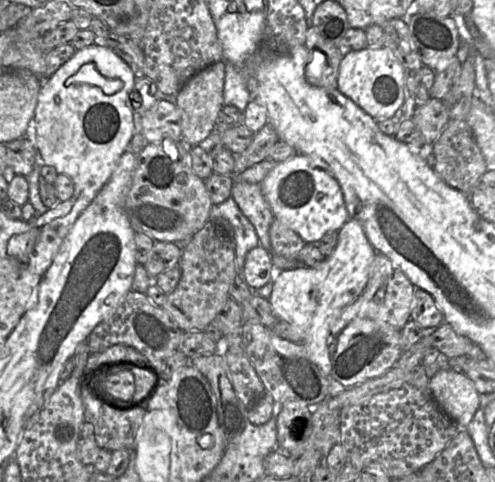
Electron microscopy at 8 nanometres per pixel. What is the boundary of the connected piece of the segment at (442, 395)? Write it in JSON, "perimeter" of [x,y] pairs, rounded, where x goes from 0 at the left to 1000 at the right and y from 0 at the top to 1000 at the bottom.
{"perimeter":[[[895,761],[873,776],[867,809],[887,844],[927,884],[941,888],[968,844],[968,813],[929,768]]]}

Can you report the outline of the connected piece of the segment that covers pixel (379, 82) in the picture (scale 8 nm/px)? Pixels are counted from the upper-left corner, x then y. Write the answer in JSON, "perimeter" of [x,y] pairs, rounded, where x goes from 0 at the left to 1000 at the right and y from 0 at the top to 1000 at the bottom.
{"perimeter":[[[780,95],[737,98],[693,116],[679,185],[760,251],[802,239],[820,205],[814,139]]]}

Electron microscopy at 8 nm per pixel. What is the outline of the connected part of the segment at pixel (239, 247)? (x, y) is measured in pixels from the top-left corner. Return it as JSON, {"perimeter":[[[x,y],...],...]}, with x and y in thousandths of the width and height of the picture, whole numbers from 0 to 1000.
{"perimeter":[[[467,409],[446,423],[428,427],[426,456],[440,461],[469,492],[475,506],[475,562],[491,577],[499,525],[525,508],[513,469]]]}

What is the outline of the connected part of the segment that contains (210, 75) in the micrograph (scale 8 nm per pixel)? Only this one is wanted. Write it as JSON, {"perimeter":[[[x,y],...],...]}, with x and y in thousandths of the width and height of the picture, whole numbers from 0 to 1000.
{"perimeter":[[[455,127],[434,129],[390,156],[356,195],[364,234],[366,282],[388,303],[406,301],[434,268],[451,216]]]}

